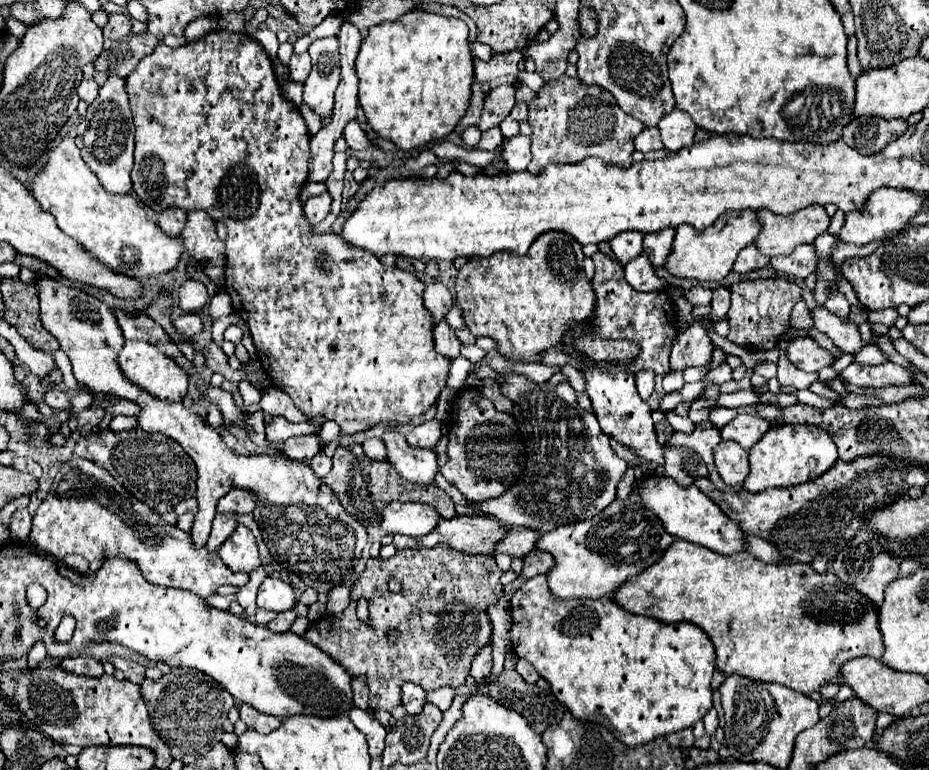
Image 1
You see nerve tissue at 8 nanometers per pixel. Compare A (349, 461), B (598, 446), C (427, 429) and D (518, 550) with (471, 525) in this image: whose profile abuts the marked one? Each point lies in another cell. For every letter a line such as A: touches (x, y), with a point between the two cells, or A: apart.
A: touches (448, 518)
B: touches (494, 519)
C: apart
D: touches (500, 541)

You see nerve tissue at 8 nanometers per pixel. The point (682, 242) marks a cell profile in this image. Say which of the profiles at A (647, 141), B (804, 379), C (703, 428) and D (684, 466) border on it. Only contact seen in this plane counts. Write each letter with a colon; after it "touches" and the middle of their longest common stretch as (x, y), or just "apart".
A: apart
B: apart
C: apart
D: apart

